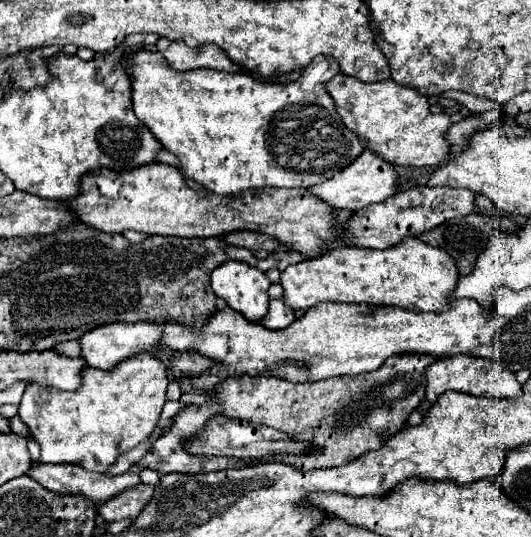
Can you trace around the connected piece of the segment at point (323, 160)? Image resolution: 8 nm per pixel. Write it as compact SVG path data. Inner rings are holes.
M137 50L127 54L127 58L123 60L123 66L129 70L129 78L131 78L131 100L133 100L133 112L135 116L151 130L151 134L161 142L161 146L175 154L181 162L181 174L185 178L191 178L199 184L203 184L209 192L215 194L239 194L243 190L249 188L263 188L263 186L273 186L273 188L309 188L313 184L321 184L321 180L327 180L329 176L333 176L333 172L349 166L361 152L363 146L357 140L357 136L353 136L353 132L349 132L345 128L345 124L341 124L337 112L333 110L333 100L329 100L329 94L323 88L323 82L328 82L335 74L339 74L339 64L331 57L319 55L305 68L305 72L301 74L301 78L293 84L287 86L279 86L279 84L269 84L269 82L259 82L253 76L247 74L227 74L227 72L219 72L219 70L189 70L189 72L177 72L171 70L165 62L165 58L159 52L147 52L147 50Z

